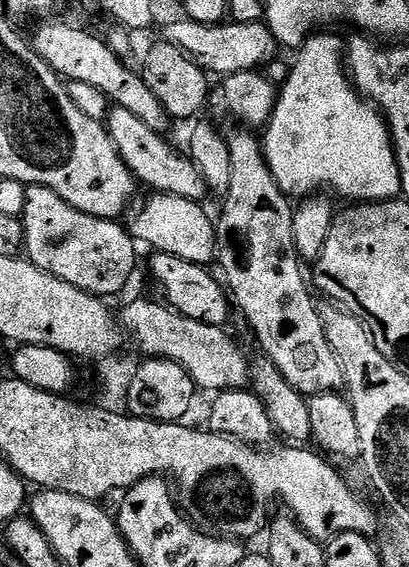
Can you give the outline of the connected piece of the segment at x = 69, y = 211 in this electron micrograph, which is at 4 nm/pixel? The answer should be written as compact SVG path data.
M28 186L21 215L25 230L25 254L39 269L88 294L115 296L128 284L137 264L137 242L114 219L89 216L67 204L46 186Z

